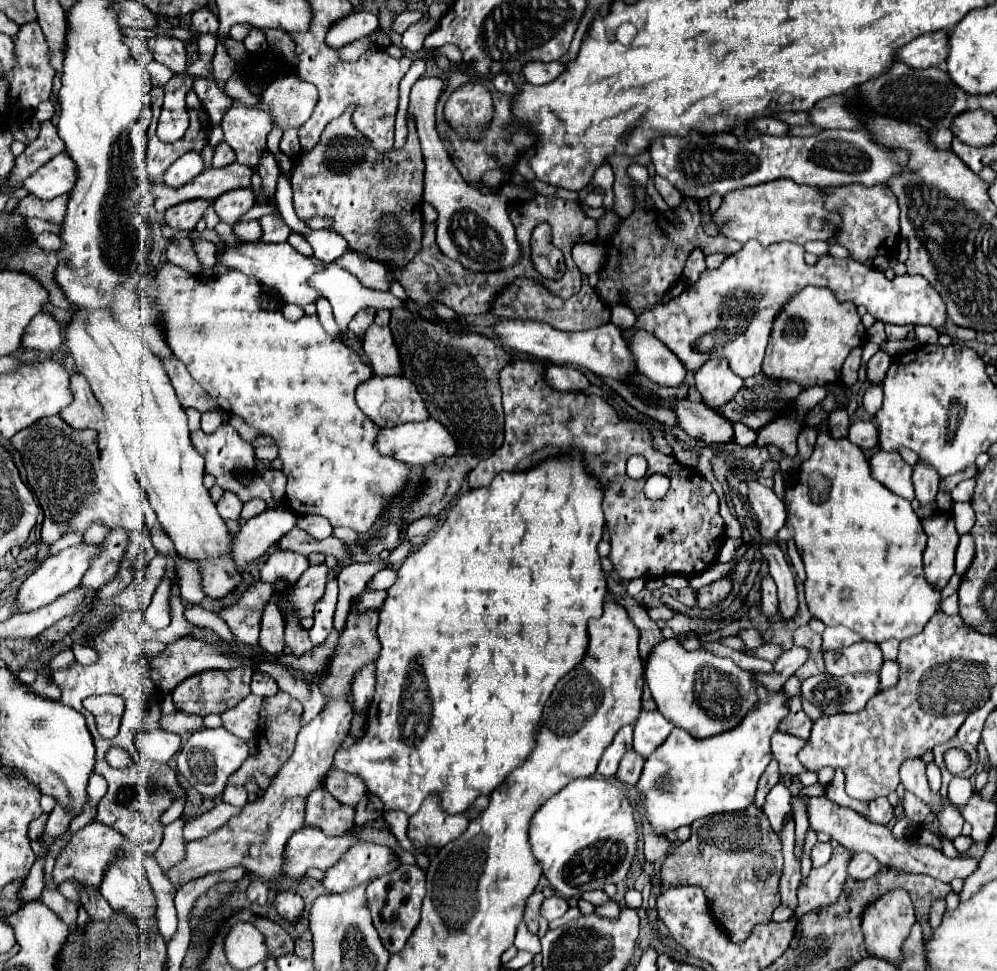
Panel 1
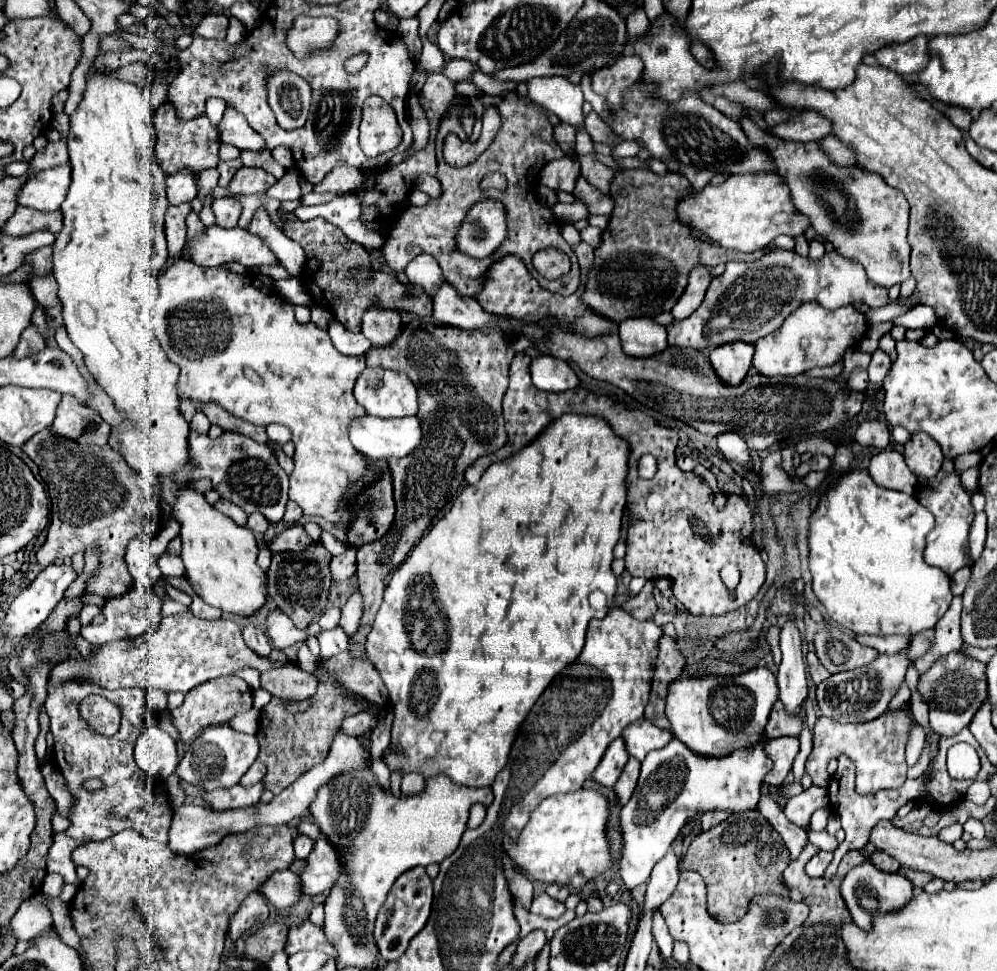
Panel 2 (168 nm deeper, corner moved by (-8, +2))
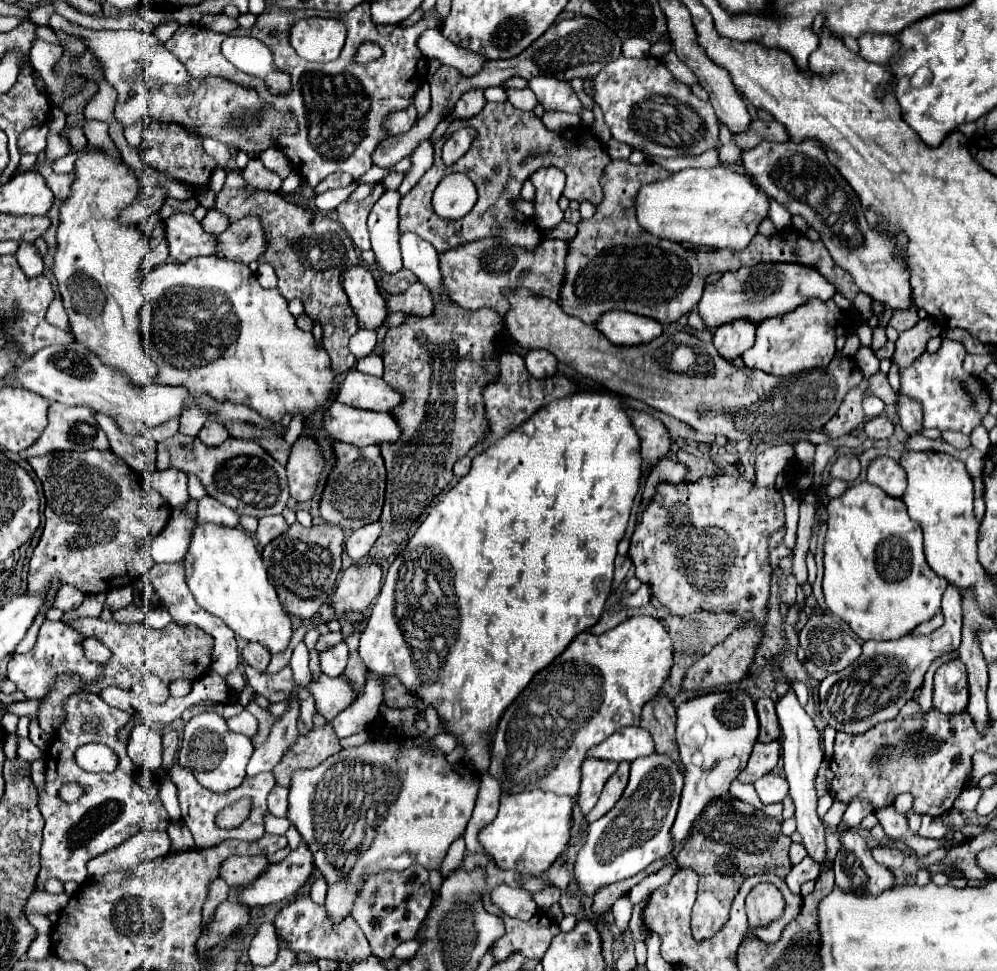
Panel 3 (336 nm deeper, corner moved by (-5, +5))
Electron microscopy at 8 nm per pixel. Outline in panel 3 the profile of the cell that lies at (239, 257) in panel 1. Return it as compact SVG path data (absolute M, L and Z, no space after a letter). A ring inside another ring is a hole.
M176 212L164 220L164 234L172 262L188 262L190 258L216 252L216 236L202 230L192 214Z

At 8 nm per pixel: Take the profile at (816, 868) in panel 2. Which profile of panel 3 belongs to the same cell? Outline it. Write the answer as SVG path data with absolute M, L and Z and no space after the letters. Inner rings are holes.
M806 856L800 864L792 866L790 874L786 876L786 884L792 894L800 894L800 886L806 880L816 880L818 874L820 874L820 866L816 866L816 862L812 862L812 858Z

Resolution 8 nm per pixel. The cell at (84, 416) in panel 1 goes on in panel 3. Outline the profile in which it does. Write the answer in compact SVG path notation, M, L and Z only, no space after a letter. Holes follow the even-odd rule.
M60 402L50 404L48 410L48 426L42 436L28 448L20 452L20 458L28 460L32 456L44 456L46 452L86 452L86 450L110 450L106 434L100 430L98 422L94 420L94 412L86 406L64 406Z

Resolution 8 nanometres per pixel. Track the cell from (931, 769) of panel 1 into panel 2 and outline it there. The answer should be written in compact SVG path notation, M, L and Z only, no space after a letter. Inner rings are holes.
M953 823L953 825L949 825L949 827L943 827L943 829L939 831L939 839L947 841L947 843L953 843L953 841L957 841L961 835L963 835L963 825L961 825L961 823Z

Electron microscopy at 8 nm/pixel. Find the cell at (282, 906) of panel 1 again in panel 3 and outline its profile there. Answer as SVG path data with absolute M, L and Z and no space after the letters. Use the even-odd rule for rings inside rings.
M230 856L220 866L220 878L230 886L232 894L232 890L238 890L244 882L252 882L256 874L262 874L266 866L266 856Z

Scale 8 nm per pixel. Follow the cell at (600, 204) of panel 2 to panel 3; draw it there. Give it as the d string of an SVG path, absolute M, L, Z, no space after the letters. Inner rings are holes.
M486 102L484 110L472 116L470 122L454 120L443 138L434 144L432 168L420 178L420 182L400 202L400 232L408 230L408 232L418 234L420 238L428 240L438 252L456 248L458 244L464 244L466 240L476 240L476 238L502 238L506 242L512 242L524 248L534 248L542 240L542 234L532 222L528 222L526 216L522 216L520 212L512 208L512 200L520 196L520 188L524 180L528 180L530 174L534 174L538 168L557 167L566 175L562 195L569 201L581 203L585 200L597 206L603 198L599 182L600 174L610 160L612 158L604 152L592 128L584 124L568 128L568 130L550 132L544 128L542 120L534 112L518 110L510 102L502 102L502 104ZM466 126L472 126L478 132L478 136L474 138L470 150L456 164L446 166L441 159L444 141L456 130ZM530 152L534 152L534 156L530 156ZM452 172L466 174L478 190L478 200L474 208L466 216L454 222L440 218L432 208L434 188L444 176Z

